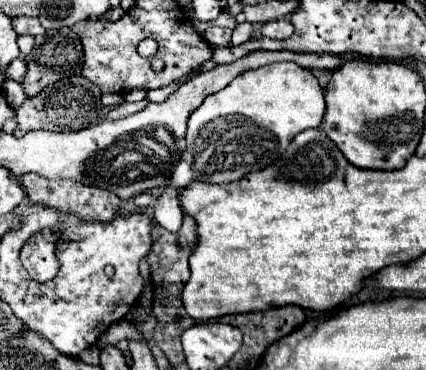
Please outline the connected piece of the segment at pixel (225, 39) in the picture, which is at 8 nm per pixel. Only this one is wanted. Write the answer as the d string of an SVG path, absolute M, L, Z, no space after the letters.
M208 27L204 33L204 39L212 45L230 45L230 29L222 29L222 27Z

